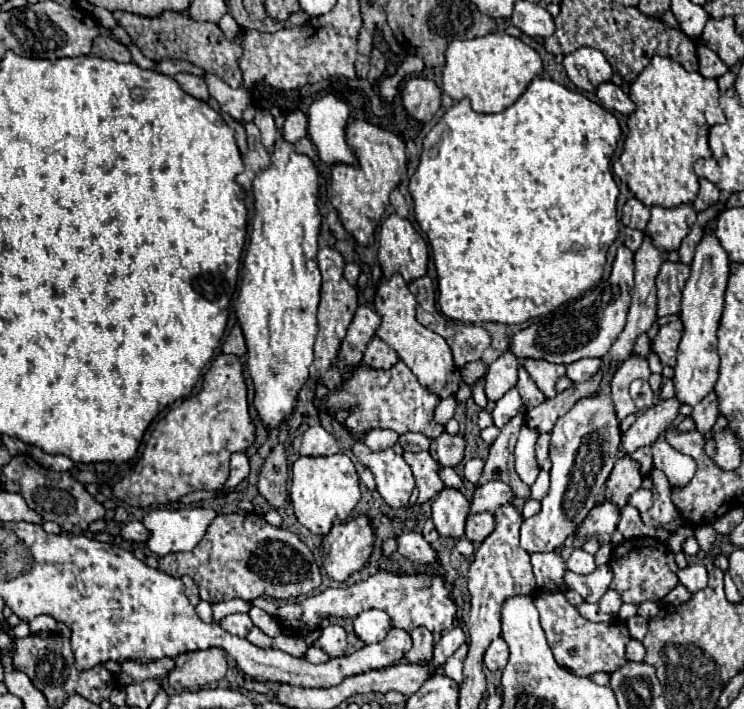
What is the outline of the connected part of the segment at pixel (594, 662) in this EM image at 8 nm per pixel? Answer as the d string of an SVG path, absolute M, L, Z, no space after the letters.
M535 591L533 597L541 615L541 627L547 635L549 647L555 651L555 661L561 667L569 669L579 677L589 677L591 673L597 673L597 671L613 673L615 669L627 663L625 645L629 643L629 633L625 625L613 627L609 623L591 623L583 619L577 613L577 609L567 603L563 591L557 591L557 593Z

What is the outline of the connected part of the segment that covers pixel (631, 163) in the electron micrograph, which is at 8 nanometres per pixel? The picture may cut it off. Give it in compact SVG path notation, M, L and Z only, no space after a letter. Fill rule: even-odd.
M655 55L631 83L629 97L637 109L627 119L629 135L623 143L621 157L613 163L615 175L619 175L647 207L677 207L681 203L691 203L699 191L693 163L701 157L711 157L707 145L709 127L725 121L719 109L717 81L697 71L685 71L683 65L669 57Z

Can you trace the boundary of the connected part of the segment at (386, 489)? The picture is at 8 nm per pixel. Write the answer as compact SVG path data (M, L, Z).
M355 439L353 455L361 467L373 473L377 491L389 507L405 507L409 503L415 479L401 455L397 455L393 449L371 451L363 439Z

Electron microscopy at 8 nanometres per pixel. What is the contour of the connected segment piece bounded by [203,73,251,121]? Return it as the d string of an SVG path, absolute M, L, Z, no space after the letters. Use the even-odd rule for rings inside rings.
M205 73L203 75L211 97L215 97L221 105L223 111L227 111L233 119L241 121L241 111L245 111L245 107L251 103L249 99L249 91L247 89L233 89L227 83L223 83L217 75L213 73Z

